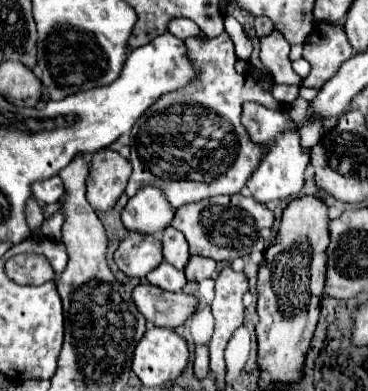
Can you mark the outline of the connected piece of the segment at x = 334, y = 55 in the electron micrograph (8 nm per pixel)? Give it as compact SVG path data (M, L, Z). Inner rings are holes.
M318 22L304 44L304 58L310 62L314 74L308 74L302 80L302 86L322 88L350 56L352 48L344 28L330 22Z

